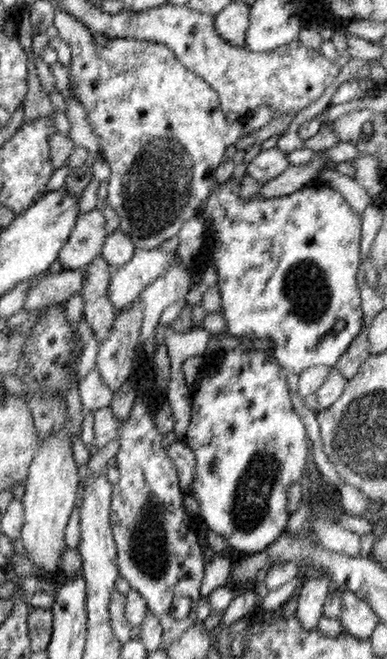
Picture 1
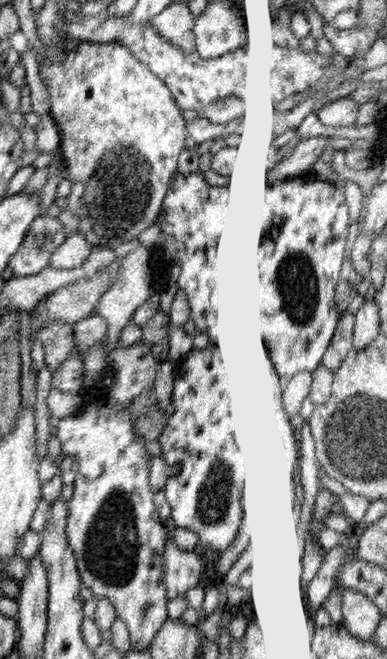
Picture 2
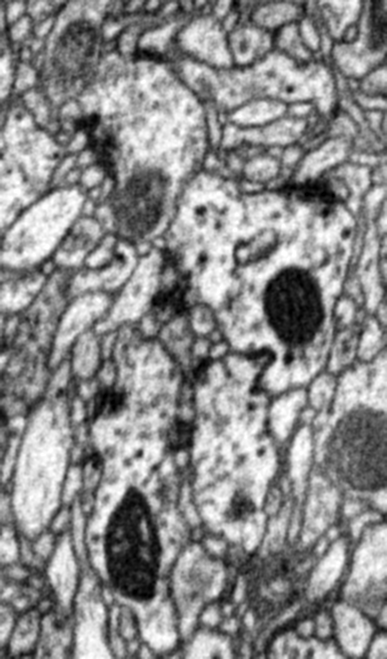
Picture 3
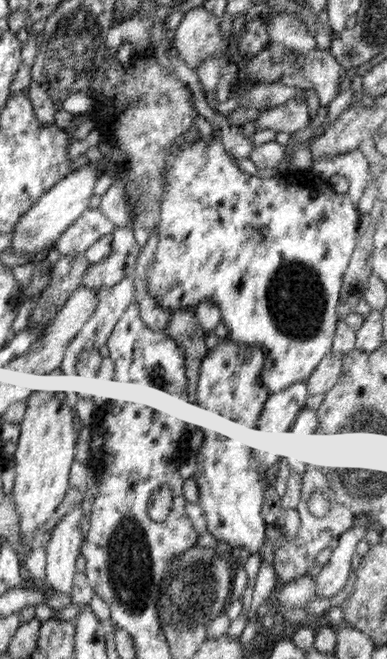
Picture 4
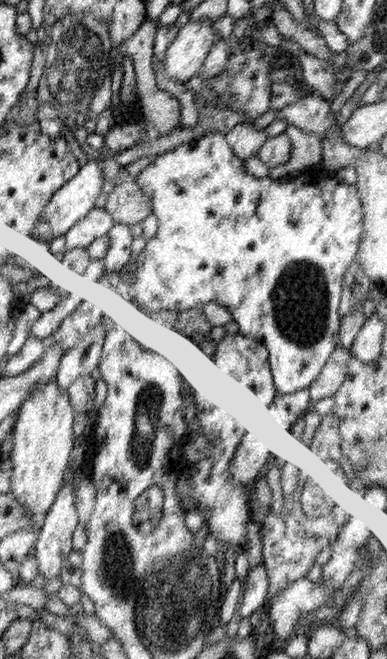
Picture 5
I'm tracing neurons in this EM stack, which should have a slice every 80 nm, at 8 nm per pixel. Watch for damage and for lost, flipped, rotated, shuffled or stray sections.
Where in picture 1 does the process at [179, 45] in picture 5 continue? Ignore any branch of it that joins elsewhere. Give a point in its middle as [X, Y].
[232, 24]

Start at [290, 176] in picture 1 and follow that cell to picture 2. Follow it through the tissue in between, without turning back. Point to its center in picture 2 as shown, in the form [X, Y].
[301, 160]

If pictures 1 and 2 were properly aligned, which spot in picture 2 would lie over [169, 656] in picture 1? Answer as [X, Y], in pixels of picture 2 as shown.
[137, 654]

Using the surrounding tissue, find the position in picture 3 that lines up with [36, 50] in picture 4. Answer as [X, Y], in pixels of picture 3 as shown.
[34, 64]

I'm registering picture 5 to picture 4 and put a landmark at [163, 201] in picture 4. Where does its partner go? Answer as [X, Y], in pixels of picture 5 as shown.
[158, 203]

